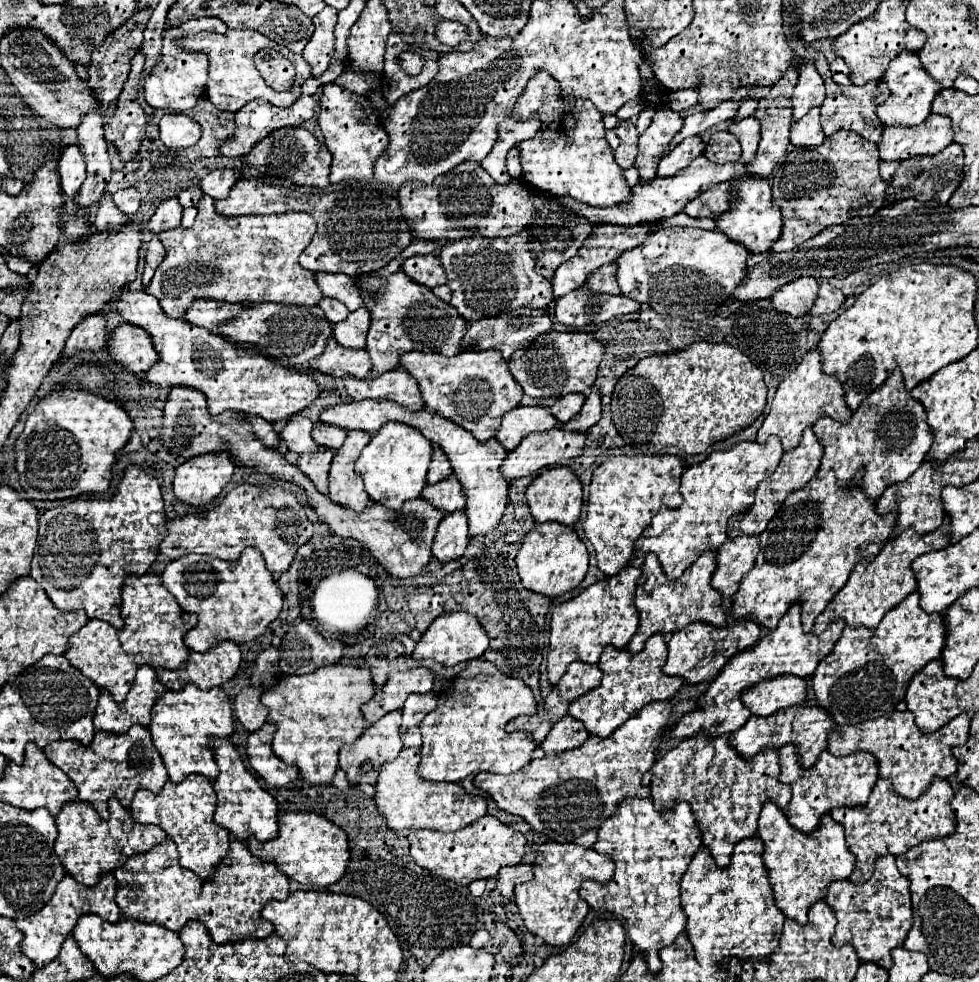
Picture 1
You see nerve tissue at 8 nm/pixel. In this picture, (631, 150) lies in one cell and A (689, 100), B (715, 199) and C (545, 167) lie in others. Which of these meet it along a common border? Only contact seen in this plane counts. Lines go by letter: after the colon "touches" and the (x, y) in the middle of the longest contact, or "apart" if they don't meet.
A: apart
B: apart
C: touches (617, 162)

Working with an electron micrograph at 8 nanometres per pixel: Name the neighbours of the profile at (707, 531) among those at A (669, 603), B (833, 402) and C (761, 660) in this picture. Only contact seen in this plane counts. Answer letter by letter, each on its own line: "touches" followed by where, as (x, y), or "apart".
A: touches (663, 569)
B: touches (774, 436)
C: apart

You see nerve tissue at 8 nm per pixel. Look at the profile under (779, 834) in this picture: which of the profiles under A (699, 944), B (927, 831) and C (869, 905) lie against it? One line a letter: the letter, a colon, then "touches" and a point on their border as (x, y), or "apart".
A: touches (769, 876)
B: touches (845, 842)
C: touches (831, 882)

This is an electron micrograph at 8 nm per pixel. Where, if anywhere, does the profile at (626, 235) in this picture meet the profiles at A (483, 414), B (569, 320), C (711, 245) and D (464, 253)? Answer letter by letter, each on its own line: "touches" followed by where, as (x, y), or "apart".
A: apart
B: touches (567, 293)
C: touches (631, 248)
D: touches (552, 290)

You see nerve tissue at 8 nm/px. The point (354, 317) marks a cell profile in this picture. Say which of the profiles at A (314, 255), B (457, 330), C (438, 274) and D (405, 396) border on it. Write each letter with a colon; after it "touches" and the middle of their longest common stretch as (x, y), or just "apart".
A: apart
B: touches (369, 325)
C: apart
D: apart

